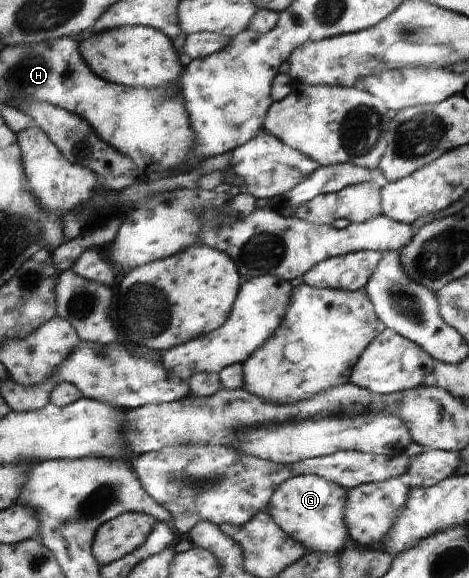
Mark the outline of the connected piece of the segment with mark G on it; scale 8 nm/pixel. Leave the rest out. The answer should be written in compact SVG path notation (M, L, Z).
M313 474L295 476L283 482L274 491L265 511L274 517L275 523L291 536L291 539L302 543L309 552L322 551L337 556L346 547L347 541L350 541L346 525L348 493L349 490L345 487L323 476Z

